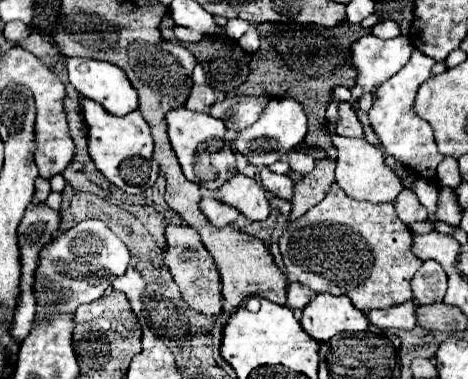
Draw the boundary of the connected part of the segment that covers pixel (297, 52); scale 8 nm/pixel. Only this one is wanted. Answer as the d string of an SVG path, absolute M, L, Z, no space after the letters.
M263 23L257 25L261 37L261 49L253 55L249 79L235 91L237 95L269 95L269 97L293 97L297 99L309 119L309 131L305 143L309 147L329 149L331 137L327 129L325 109L331 103L333 83L339 87L355 87L357 69L351 59L351 45L371 33L353 23L339 23L335 27L321 25L283 25L283 23Z

